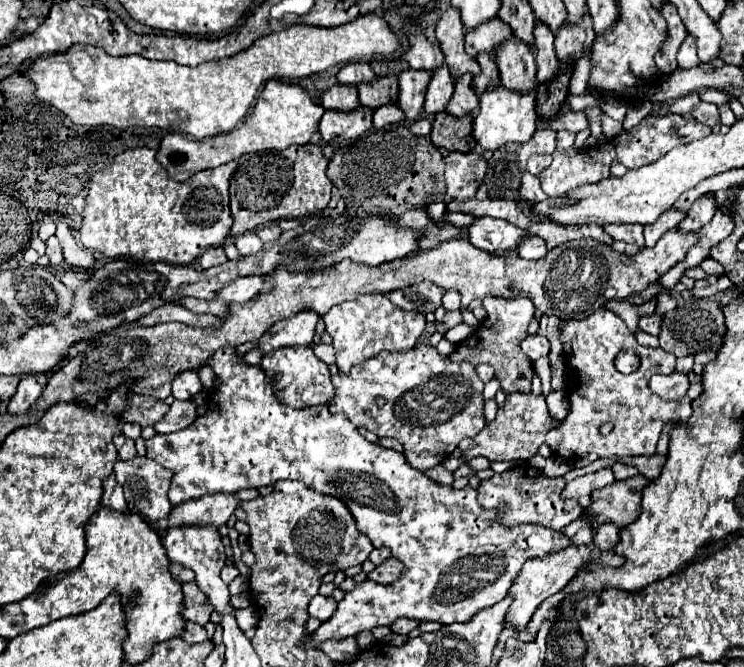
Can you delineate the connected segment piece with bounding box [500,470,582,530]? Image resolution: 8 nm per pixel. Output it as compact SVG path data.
M540 470L532 474L532 498L520 498L520 500L510 500L504 506L504 512L500 514L500 524L504 526L516 526L516 524L540 524L552 530L562 530L566 524L574 522L576 518L582 516L582 506L576 500L562 500L560 492L564 490L566 482L564 478L548 478Z

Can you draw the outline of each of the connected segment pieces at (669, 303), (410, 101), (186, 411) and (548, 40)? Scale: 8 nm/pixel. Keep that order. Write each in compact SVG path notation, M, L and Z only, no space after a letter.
M660 294L660 298L658 298L658 306L656 306L656 314L658 316L664 316L666 312L670 312L670 310L674 310L676 308L676 298L672 298L672 294Z
M404 70L398 76L400 80L398 106L406 114L408 122L414 122L420 118L430 78L432 78L432 72L426 72L426 70Z
M174 400L170 406L170 412L154 426L156 432L168 434L190 426L196 420L196 408L198 406L194 400Z
M536 22L534 28L534 56L536 56L536 66L538 66L538 82L546 84L554 72L558 72L558 58L554 54L554 34L546 24Z

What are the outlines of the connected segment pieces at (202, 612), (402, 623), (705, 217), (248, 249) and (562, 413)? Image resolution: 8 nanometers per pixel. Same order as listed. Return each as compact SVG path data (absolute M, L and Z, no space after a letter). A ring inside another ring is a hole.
M194 582L182 584L182 592L184 592L184 606L186 606L182 616L186 620L192 620L192 622L204 626L212 614L212 606L208 604L206 594Z
M398 618L390 628L396 634L410 634L412 630L416 630L420 626L420 620L410 620L410 618Z
M700 196L700 198L692 204L692 208L688 210L688 214L686 214L686 218L682 220L682 224L678 226L678 232L682 232L682 234L698 232L704 224L708 224L708 222L714 218L714 214L716 214L714 202L712 202L710 198L706 198L706 196Z
M248 232L248 234L242 234L236 238L236 248L240 250L242 256L250 256L250 254L256 254L262 250L262 240L256 236L256 232Z
M551 391L546 396L546 404L550 416L555 421L563 421L566 418L569 410L568 395L565 391ZM565 395L565 396L564 396Z

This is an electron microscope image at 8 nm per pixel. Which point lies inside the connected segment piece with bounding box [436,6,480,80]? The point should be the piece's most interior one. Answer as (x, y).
(450, 31)

